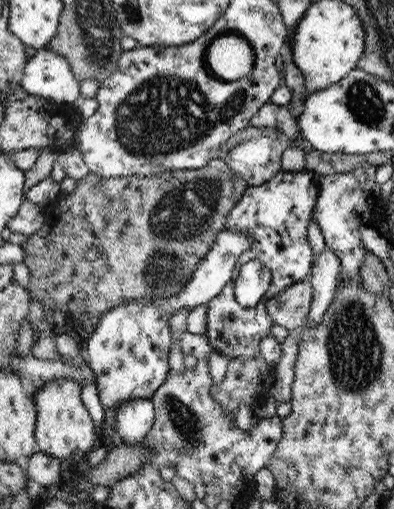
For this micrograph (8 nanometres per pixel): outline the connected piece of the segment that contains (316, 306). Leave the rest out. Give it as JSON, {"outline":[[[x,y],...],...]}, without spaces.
{"outline":[[[326,246],[314,262],[314,274],[308,281],[312,287],[313,297],[305,327],[314,326],[316,322],[320,322],[324,312],[328,311],[330,303],[335,298],[336,285],[340,280],[340,269],[342,269],[340,258],[330,246]]]}

